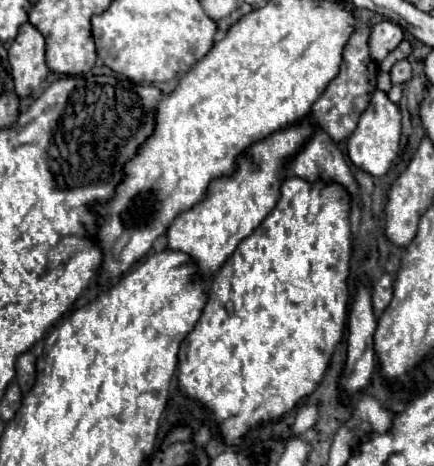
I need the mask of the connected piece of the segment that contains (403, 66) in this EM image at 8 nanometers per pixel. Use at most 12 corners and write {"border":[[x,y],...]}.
{"border":[[407,59],[391,67],[391,83],[411,79],[411,65]]}

